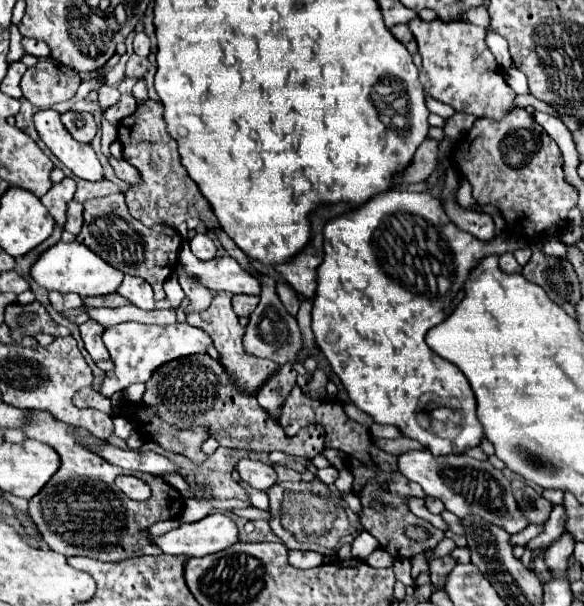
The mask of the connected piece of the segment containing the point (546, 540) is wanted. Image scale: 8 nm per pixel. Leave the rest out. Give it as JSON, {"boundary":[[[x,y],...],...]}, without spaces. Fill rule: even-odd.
{"boundary":[[[555,505],[549,519],[543,525],[543,533],[539,533],[535,539],[529,541],[529,549],[537,547],[549,547],[555,539],[559,539],[565,533],[565,517],[563,517],[563,505]]]}

